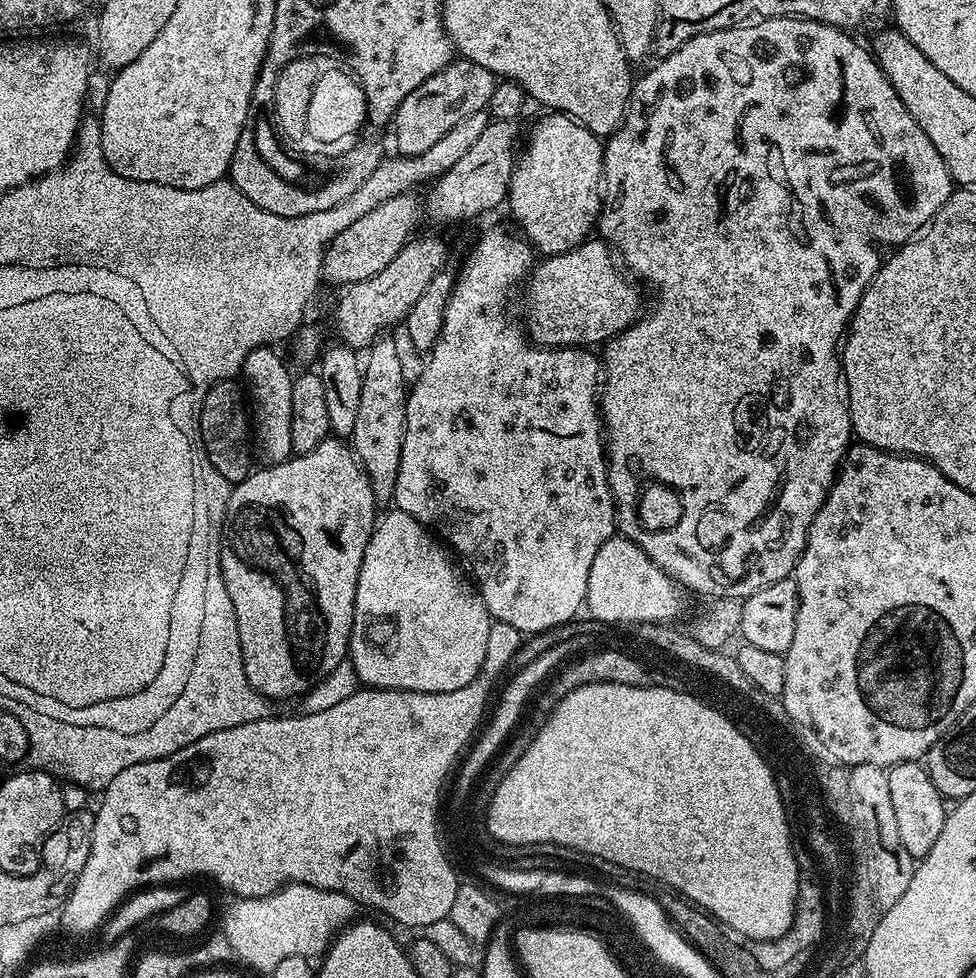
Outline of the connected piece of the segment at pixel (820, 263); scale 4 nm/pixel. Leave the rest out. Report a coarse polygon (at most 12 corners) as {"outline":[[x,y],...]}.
{"outline":[[843,28],[690,38],[604,144],[619,535],[789,579],[842,341],[952,197]]}

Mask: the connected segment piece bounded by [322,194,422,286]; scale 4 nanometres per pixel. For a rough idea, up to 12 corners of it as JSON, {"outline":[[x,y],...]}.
{"outline":[[405,194],[346,226],[324,251],[339,286],[374,278],[410,239],[422,204]]}

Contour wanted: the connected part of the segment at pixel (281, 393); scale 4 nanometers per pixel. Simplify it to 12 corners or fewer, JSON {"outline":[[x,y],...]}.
{"outline":[[272,346],[246,354],[254,448],[265,465],[293,455],[293,373]]}

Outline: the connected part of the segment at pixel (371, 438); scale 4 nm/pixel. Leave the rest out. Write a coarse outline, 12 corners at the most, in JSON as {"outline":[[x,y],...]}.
{"outline":[[377,338],[350,437],[377,505],[391,505],[405,436],[404,364]]}

